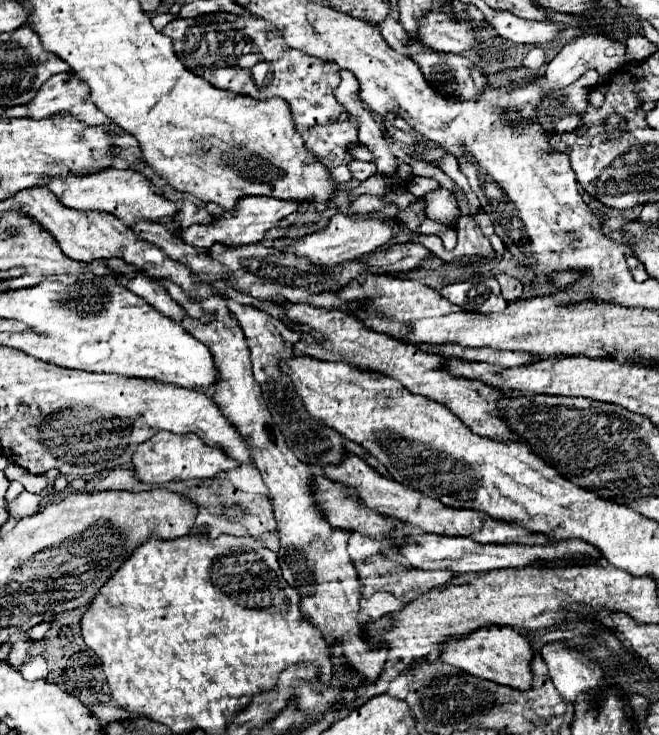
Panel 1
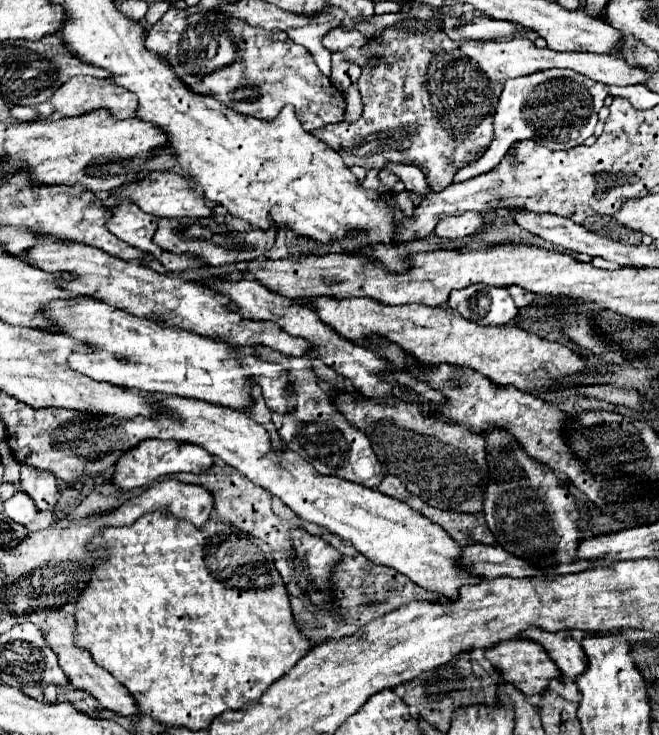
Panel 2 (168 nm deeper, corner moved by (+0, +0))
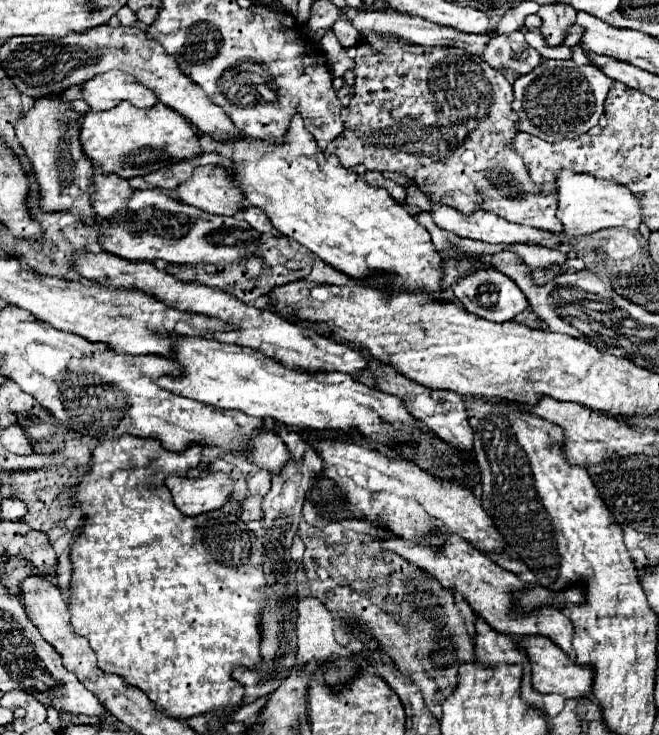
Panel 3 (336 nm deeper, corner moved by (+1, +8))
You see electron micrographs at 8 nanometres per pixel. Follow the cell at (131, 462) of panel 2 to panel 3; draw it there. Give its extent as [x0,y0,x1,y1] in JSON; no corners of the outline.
[69,434,269,718]

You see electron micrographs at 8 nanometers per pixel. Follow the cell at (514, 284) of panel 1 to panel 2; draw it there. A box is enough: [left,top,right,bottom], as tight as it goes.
[508,288,538,308]

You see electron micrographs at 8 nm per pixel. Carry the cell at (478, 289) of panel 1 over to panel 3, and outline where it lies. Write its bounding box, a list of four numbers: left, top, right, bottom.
[453,270,527,322]

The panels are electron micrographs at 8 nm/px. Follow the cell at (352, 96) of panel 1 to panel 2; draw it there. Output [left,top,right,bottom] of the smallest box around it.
[332,54,360,92]

